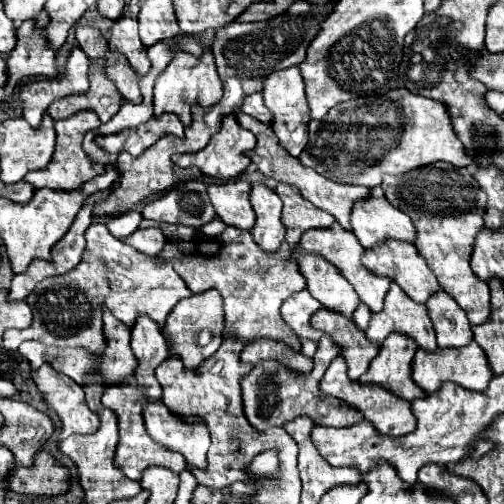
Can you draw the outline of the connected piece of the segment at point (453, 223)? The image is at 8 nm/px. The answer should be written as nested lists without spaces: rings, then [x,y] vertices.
[[[433,163],[427,169],[405,173],[401,177],[385,175],[381,189],[385,191],[385,197],[393,207],[405,211],[411,217],[413,225],[417,227],[415,247],[425,257],[441,287],[467,313],[471,325],[481,325],[489,321],[489,285],[479,281],[469,267],[473,241],[483,227],[487,205],[487,197],[475,181],[475,169],[457,169],[449,163]]]

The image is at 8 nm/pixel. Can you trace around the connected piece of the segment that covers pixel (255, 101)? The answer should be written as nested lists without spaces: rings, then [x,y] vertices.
[[[251,93],[251,95],[247,95],[241,111],[247,113],[247,115],[251,115],[251,117],[255,117],[255,119],[259,119],[259,121],[263,121],[265,125],[271,123],[271,111],[263,105],[261,93]]]

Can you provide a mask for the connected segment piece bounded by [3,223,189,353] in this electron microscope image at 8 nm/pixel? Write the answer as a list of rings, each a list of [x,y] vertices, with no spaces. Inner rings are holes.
[[[93,223],[85,231],[87,247],[83,251],[81,263],[71,269],[65,275],[49,277],[37,285],[37,289],[27,297],[27,303],[33,311],[33,325],[29,329],[9,329],[3,333],[3,347],[9,351],[17,351],[17,347],[27,341],[39,341],[43,345],[57,345],[57,347],[85,347],[93,353],[101,353],[105,341],[103,341],[103,321],[99,319],[99,307],[107,307],[119,321],[123,321],[127,327],[133,327],[135,319],[139,315],[149,315],[157,321],[159,327],[163,327],[165,317],[171,313],[171,309],[177,305],[177,301],[189,297],[189,289],[185,281],[173,271],[169,261],[161,261],[161,257],[145,257],[145,253],[137,253],[137,249],[129,247],[121,239],[113,237],[109,229],[103,223]]]

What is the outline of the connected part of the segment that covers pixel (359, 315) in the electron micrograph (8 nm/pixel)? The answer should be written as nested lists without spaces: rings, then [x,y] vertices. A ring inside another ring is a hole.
[[[361,303],[361,305],[357,307],[357,311],[353,313],[353,321],[355,321],[357,329],[361,329],[361,331],[367,329],[367,325],[369,325],[369,321],[371,321],[371,311],[367,309],[367,305]]]

